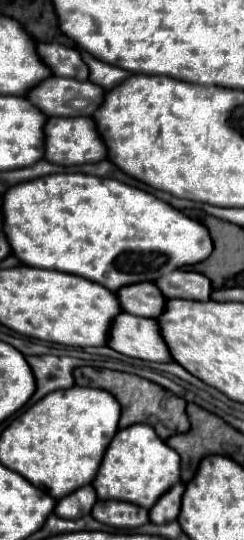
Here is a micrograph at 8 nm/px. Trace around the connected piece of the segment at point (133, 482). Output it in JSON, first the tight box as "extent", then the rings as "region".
{"extent":[93,424,179,508],"region":[[[133,424],[115,432],[93,480],[93,488],[99,500],[125,500],[151,508],[157,498],[179,480],[179,454],[169,448],[149,424]]]}

